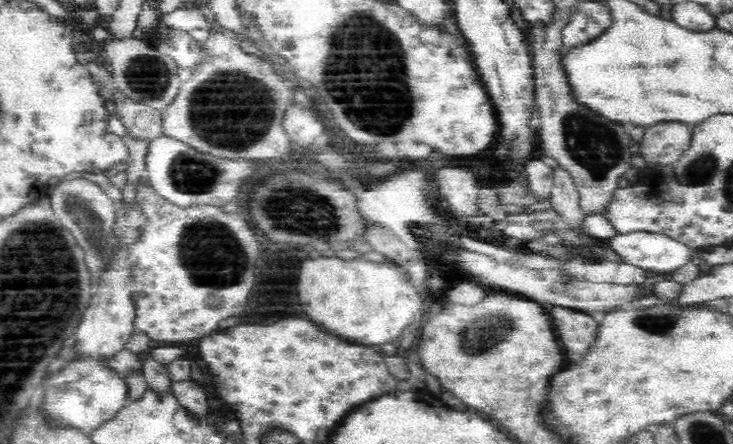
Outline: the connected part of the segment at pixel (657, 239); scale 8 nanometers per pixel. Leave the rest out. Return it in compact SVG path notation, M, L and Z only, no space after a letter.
M620 233L607 244L620 260L656 274L672 275L697 258L696 249L663 234Z

